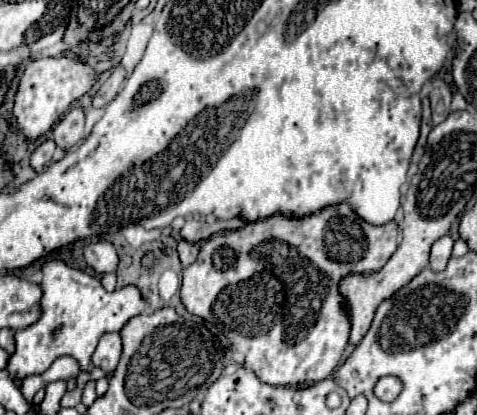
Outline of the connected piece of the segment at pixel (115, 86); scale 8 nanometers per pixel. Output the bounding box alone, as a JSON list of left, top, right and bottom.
[92,66,125,108]

